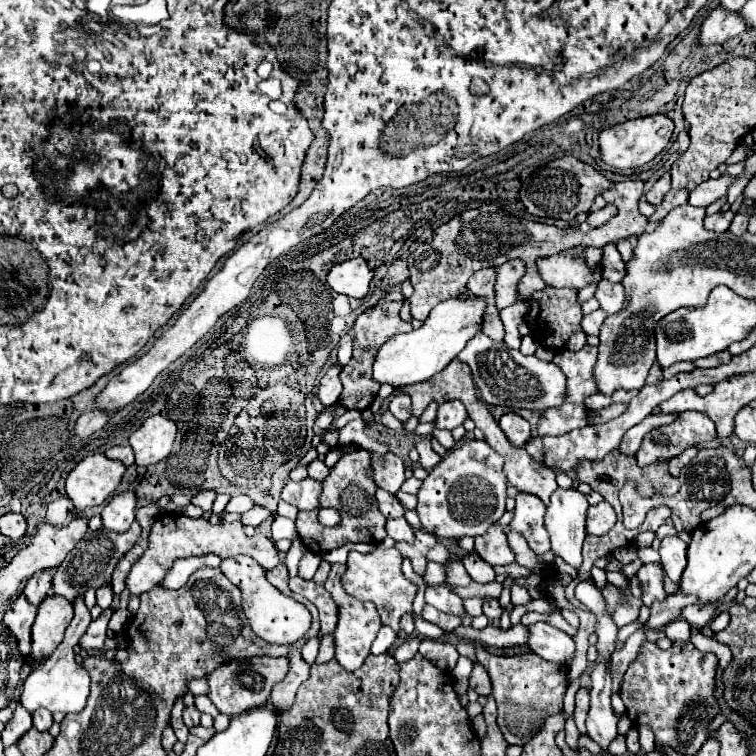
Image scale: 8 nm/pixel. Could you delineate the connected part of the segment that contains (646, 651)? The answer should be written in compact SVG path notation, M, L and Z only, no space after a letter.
M645 641L639 649L637 659L629 665L619 691L627 707L627 715L635 723L649 725L655 733L655 743L659 747L669 745L679 753L695 755L705 743L705 727L719 713L719 705L715 699L715 669L717 669L717 657L713 653L703 653L695 649L693 643L673 643L671 649L663 651L655 643Z

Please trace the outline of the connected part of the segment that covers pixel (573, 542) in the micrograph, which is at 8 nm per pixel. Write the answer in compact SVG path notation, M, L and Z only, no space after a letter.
M557 489L551 495L551 503L547 507L545 513L545 529L549 533L551 539L551 551L555 555L559 555L565 563L569 563L571 567L575 567L579 571L583 557L581 557L581 545L585 539L585 511L587 511L589 503L585 499L585 495L581 495L575 489Z

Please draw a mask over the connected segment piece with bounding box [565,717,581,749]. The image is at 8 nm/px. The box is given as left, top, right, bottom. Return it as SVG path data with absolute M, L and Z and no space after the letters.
M573 717L565 723L565 733L567 733L567 745L569 747L573 747L573 749L577 749L577 741L579 741L579 731L577 731L577 727L573 725Z

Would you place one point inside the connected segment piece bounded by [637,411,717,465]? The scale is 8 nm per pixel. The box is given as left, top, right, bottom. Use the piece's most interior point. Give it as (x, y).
(691, 427)

